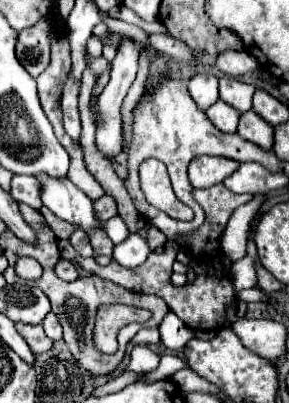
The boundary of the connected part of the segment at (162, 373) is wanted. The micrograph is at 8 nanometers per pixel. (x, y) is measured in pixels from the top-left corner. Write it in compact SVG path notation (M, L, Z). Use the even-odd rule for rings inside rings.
M162 356L160 358L159 366L154 372L150 372L150 374L144 374L138 382L158 382L159 380L169 379L175 373L175 371L186 368L188 364L182 360L182 358L178 358L178 356Z

